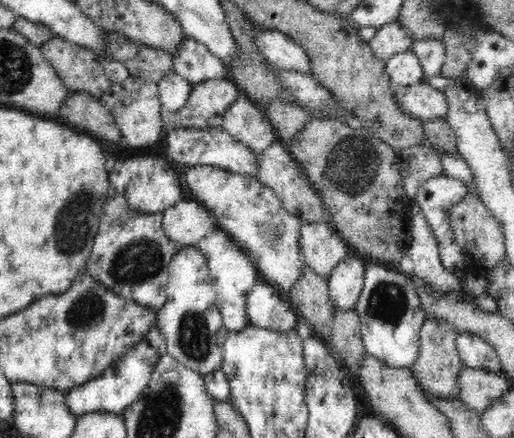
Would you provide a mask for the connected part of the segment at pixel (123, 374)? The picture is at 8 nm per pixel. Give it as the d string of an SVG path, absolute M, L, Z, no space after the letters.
M157 325L152 326L146 335L128 348L114 363L104 368L104 371L94 379L88 380L82 385L73 387L66 393L66 404L76 417L95 411L108 412L122 415L131 403L142 399L146 387L148 387L151 373L158 360L166 355L167 341L161 335Z

